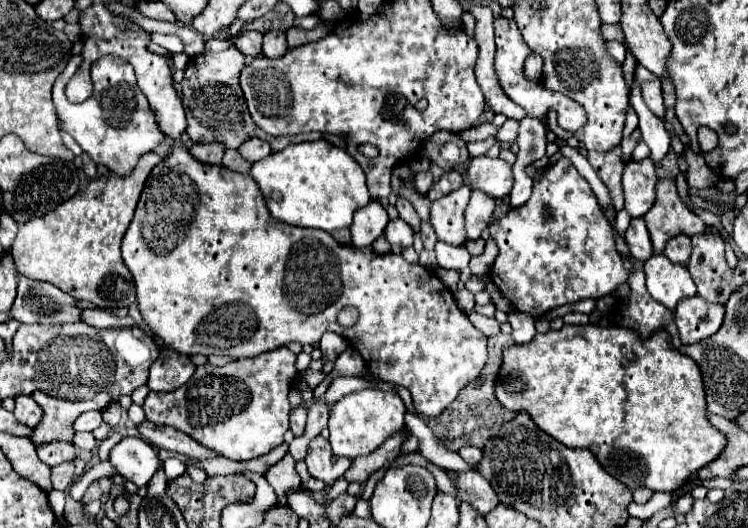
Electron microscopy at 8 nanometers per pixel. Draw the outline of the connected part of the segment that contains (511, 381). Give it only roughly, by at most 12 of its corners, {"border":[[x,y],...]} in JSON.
{"border":[[668,332],[506,346],[496,400],[630,490],[726,446]]}

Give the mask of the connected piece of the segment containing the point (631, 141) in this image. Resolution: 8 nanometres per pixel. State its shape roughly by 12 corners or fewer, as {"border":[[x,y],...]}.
{"border":[[634,130],[620,142],[622,158],[626,164],[632,160],[632,150],[640,140]]}

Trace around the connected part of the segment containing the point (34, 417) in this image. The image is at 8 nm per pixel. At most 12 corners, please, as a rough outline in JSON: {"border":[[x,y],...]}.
{"border":[[28,396],[16,398],[14,418],[32,428],[40,422],[40,406]]}

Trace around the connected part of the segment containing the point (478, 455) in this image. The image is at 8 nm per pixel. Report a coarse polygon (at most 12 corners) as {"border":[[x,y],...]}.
{"border":[[466,446],[460,456],[468,466],[476,468],[482,460],[482,450]]}

